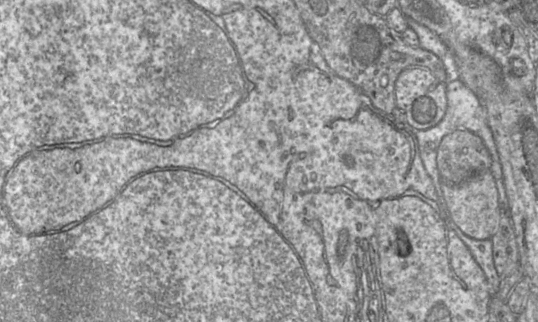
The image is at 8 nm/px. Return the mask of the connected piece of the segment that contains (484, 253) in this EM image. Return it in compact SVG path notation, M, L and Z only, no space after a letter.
M453 227L453 229L483 270L490 286L491 294L492 296L495 295L499 288L501 279L494 265L491 239L473 239L464 234L459 228Z

